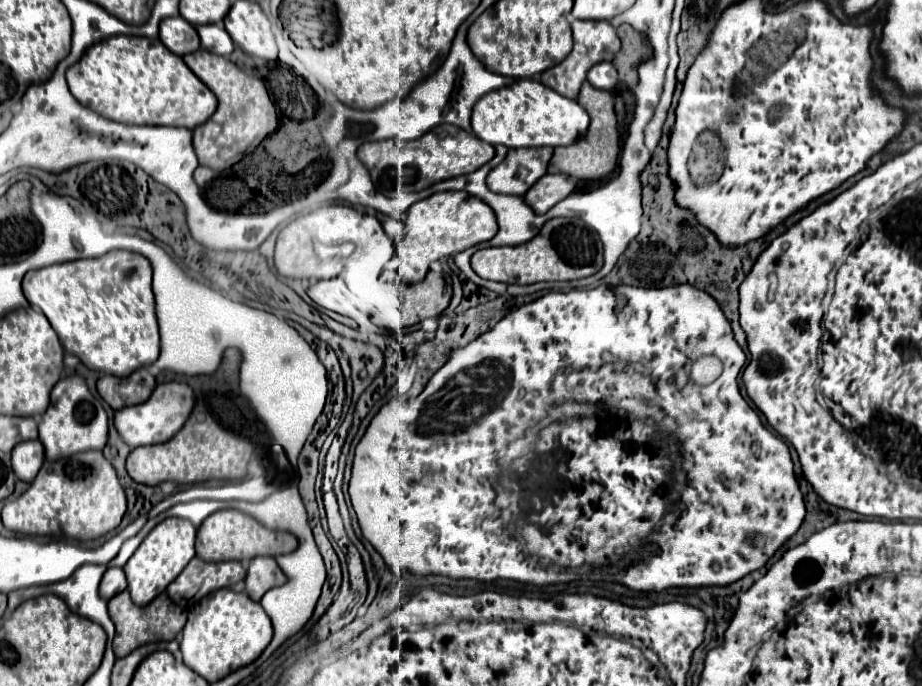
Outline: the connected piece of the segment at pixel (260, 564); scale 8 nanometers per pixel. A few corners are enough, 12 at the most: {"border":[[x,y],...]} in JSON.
{"border":[[255,557],[247,569],[247,593],[259,601],[287,581],[273,557]]}

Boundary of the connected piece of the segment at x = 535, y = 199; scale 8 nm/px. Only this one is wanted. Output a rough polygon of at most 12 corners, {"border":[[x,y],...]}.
{"border":[[543,175],[525,201],[547,213],[575,189],[569,175]]}

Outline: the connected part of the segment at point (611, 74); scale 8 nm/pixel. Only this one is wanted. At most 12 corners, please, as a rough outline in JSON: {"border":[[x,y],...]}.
{"border":[[609,61],[591,67],[587,81],[597,89],[617,85],[617,69]]}

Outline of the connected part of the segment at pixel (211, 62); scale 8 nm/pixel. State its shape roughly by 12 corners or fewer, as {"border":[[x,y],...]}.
{"border":[[209,51],[183,57],[217,95],[193,129],[199,165],[229,169],[277,125],[255,75]]}

